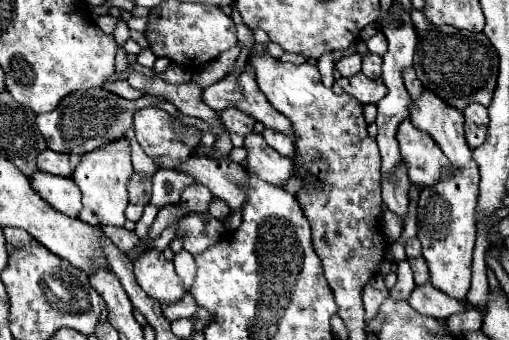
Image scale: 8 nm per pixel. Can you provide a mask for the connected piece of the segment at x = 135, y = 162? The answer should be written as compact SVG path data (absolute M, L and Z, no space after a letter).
M134 125L128 129L126 137L131 146L131 161L134 171L144 172L145 174L148 174L148 176L152 177L157 171L157 168L153 160L145 154L137 142Z

